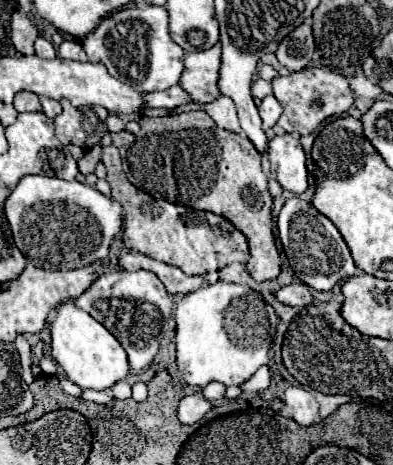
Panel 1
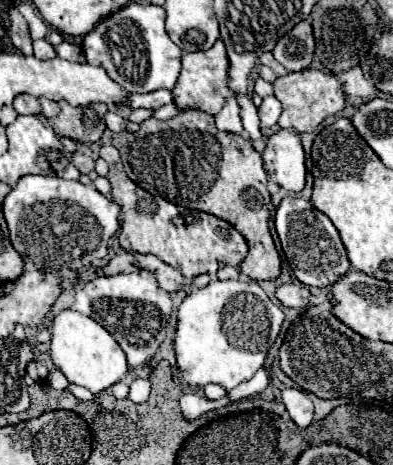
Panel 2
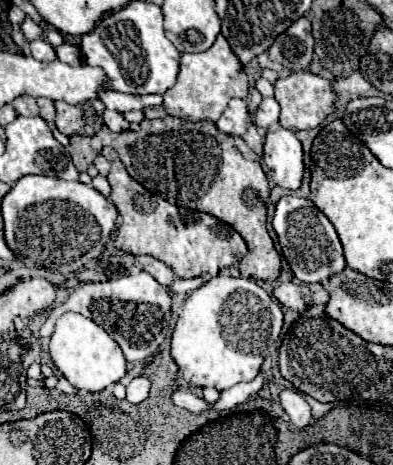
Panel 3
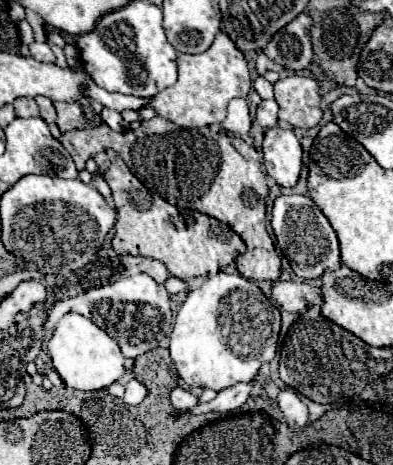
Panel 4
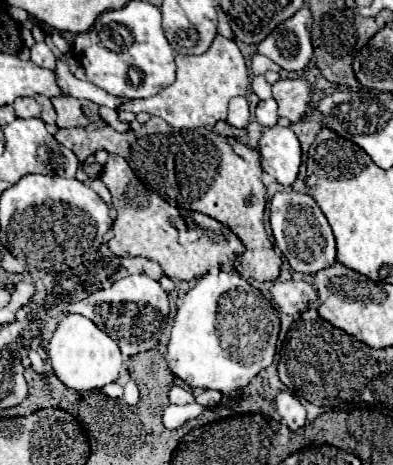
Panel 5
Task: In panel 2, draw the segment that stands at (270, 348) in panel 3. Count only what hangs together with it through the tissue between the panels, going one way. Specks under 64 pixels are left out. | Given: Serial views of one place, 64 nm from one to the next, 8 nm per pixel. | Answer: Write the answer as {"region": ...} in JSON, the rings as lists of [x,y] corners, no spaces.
{"region":[[[214,280],[204,288],[192,290],[178,306],[178,328],[174,352],[178,368],[192,388],[220,384],[226,390],[250,380],[264,366],[268,348],[274,344],[284,314],[268,300],[256,282]]]}

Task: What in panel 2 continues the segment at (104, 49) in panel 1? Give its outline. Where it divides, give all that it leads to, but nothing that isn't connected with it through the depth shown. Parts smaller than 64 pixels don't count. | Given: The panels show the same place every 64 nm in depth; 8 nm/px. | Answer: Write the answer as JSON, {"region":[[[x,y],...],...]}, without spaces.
{"region":[[[130,2],[122,10],[104,18],[92,32],[84,36],[82,48],[88,58],[88,64],[102,66],[114,82],[118,82],[132,94],[154,92],[160,88],[172,90],[180,76],[182,50],[166,34],[164,20],[166,12],[162,6],[142,6]]]}

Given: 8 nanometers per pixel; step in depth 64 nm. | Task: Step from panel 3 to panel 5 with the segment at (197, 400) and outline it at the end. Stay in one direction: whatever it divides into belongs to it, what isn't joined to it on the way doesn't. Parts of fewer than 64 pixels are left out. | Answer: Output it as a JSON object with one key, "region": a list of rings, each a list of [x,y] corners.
{"region":[[[172,386],[170,388],[170,402],[172,404],[190,404],[190,402],[194,402],[194,394],[182,386]]]}

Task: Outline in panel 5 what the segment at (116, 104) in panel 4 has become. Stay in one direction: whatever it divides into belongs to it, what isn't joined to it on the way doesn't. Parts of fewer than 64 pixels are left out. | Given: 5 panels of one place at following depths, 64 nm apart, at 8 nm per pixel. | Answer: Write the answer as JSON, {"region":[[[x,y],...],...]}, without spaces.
{"region":[[[46,35],[45,42],[52,48],[55,56],[58,56],[58,64],[56,64],[55,72],[56,76],[58,76],[58,86],[64,92],[68,92],[74,98],[86,98],[86,100],[96,102],[98,106],[108,106],[108,108],[118,108],[120,104],[128,102],[126,98],[112,96],[108,92],[104,92],[102,88],[96,88],[96,84],[92,84],[92,82],[82,82],[82,80],[74,78],[70,74],[70,70],[68,70],[68,62],[64,60],[64,54],[53,44],[49,35]]]}

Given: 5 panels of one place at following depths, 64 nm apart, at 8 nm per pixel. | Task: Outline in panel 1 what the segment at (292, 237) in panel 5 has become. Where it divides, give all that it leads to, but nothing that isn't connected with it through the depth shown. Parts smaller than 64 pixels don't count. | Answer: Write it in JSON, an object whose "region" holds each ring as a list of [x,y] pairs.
{"region":[[[288,200],[278,216],[278,232],[292,270],[304,284],[312,286],[314,290],[330,292],[334,286],[340,286],[344,280],[356,276],[358,268],[342,234],[312,204],[304,200]]]}

